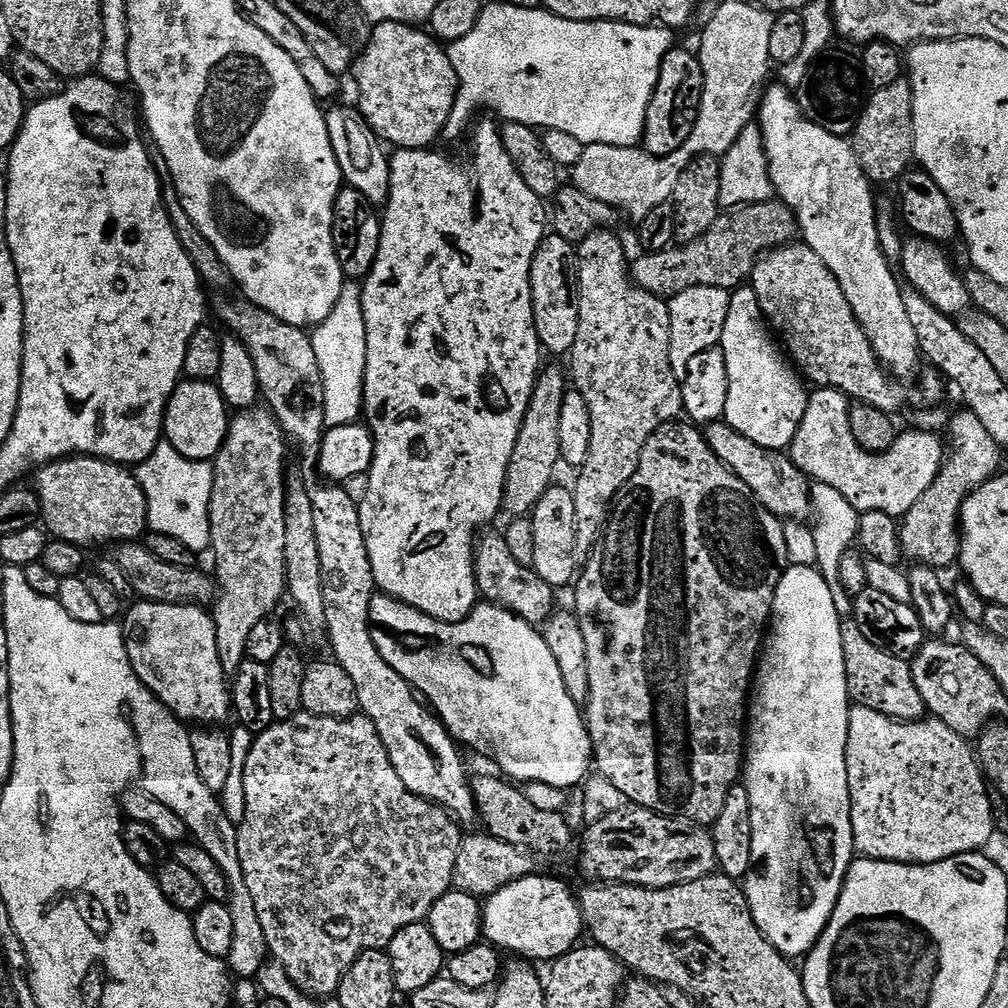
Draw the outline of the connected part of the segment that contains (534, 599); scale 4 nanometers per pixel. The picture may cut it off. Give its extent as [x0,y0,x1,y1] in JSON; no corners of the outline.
[474,531,554,626]

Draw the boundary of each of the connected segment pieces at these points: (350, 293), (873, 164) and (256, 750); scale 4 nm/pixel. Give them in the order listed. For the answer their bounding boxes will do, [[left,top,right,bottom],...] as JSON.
[[311,282,366,428],[850,78,914,185],[236,714,462,998]]

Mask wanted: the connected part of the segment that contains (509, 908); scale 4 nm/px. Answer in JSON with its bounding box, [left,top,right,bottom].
[482,874,585,962]

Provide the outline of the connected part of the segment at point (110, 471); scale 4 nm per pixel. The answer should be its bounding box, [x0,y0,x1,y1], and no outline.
[34,456,150,546]

